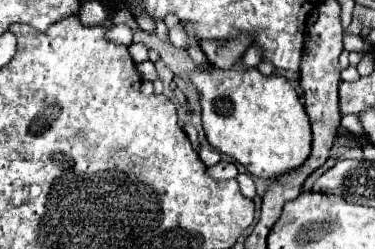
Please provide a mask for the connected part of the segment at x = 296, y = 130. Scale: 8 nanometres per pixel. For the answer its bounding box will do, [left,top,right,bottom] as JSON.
[188,58,312,178]

